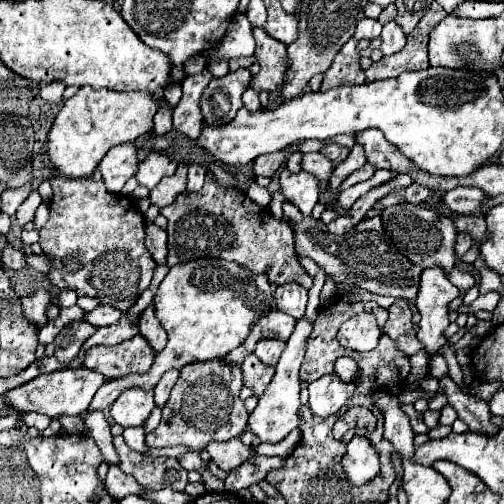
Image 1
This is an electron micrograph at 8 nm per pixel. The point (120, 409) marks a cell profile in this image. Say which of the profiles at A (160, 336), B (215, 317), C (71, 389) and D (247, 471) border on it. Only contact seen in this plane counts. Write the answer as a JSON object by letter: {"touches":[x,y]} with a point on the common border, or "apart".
{"A":"apart","B":{"touches":[125,390]},"C":"apart","D":"apart"}

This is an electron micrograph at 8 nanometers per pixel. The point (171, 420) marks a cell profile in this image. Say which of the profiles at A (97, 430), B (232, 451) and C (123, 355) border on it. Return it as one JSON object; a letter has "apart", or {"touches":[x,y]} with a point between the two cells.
{"A":"apart","B":{"touches":[221,441]},"C":"apart"}

